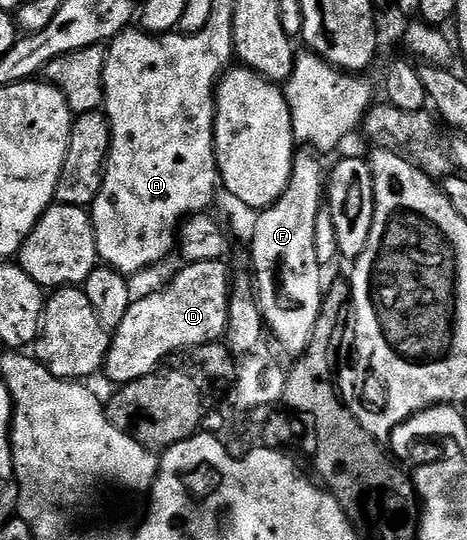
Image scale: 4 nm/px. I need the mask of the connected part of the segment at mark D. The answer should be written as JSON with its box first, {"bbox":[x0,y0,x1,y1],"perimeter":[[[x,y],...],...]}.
{"bbox":[103,259,230,386],"perimeter":[[[223,259],[185,263],[161,292],[152,292],[141,300],[140,297],[133,299],[126,318],[114,329],[103,375],[108,375],[116,386],[123,386],[155,372],[169,358],[185,350],[219,341],[228,331],[230,311],[226,264]]]}

